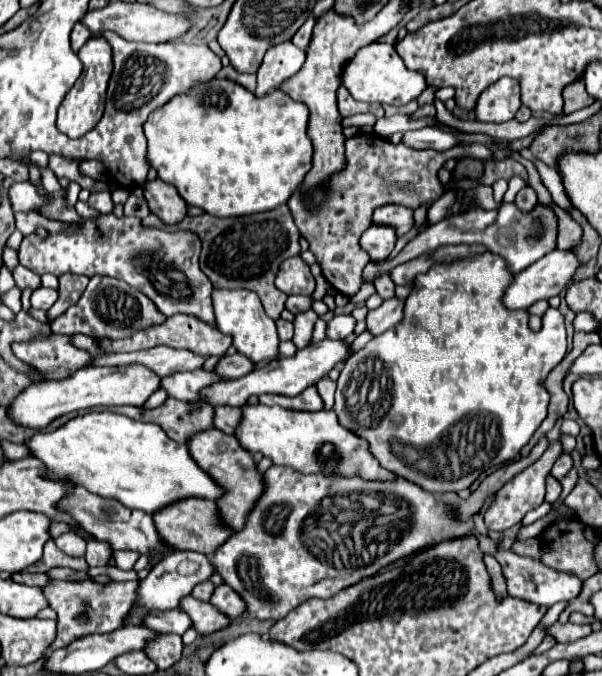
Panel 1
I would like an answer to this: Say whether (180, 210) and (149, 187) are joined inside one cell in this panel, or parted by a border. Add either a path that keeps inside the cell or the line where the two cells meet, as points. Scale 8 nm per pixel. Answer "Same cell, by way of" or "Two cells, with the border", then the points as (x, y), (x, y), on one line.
Same cell, by way of (171, 204)

